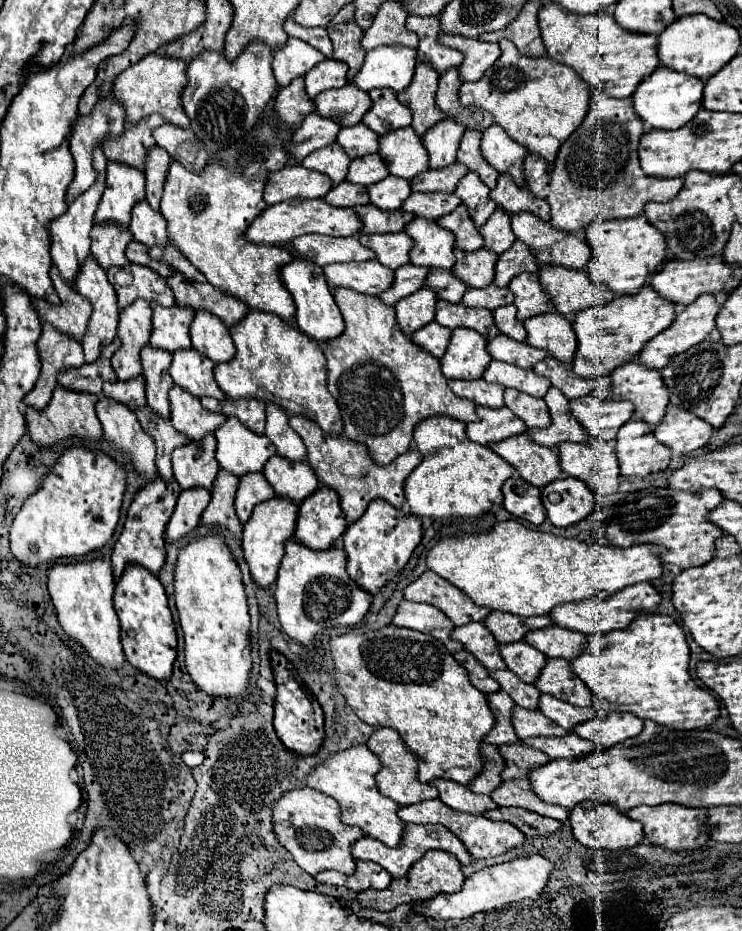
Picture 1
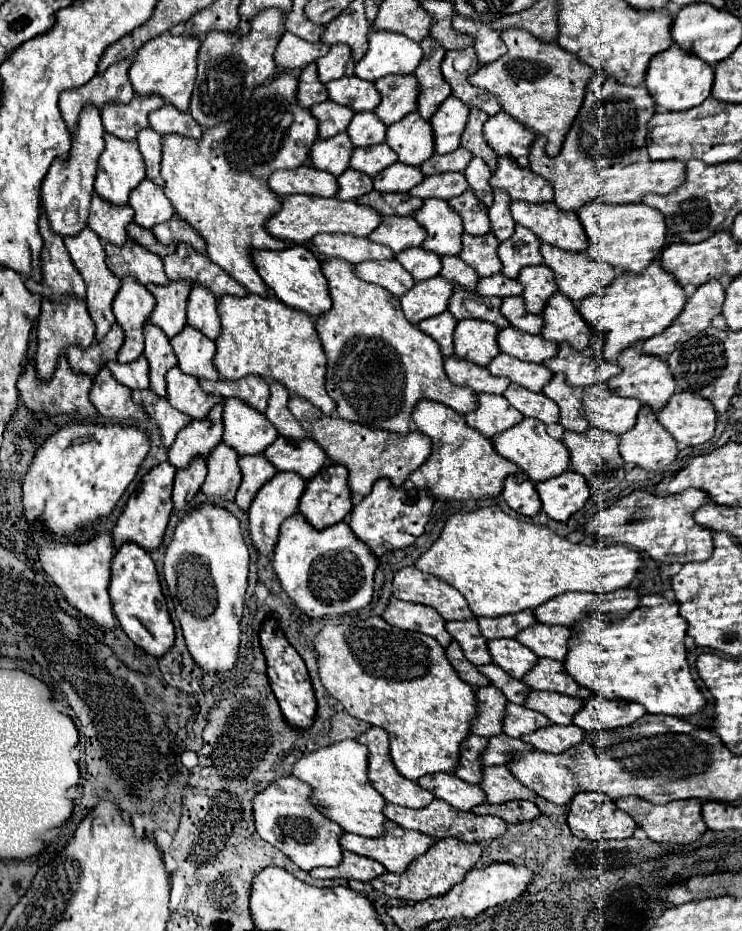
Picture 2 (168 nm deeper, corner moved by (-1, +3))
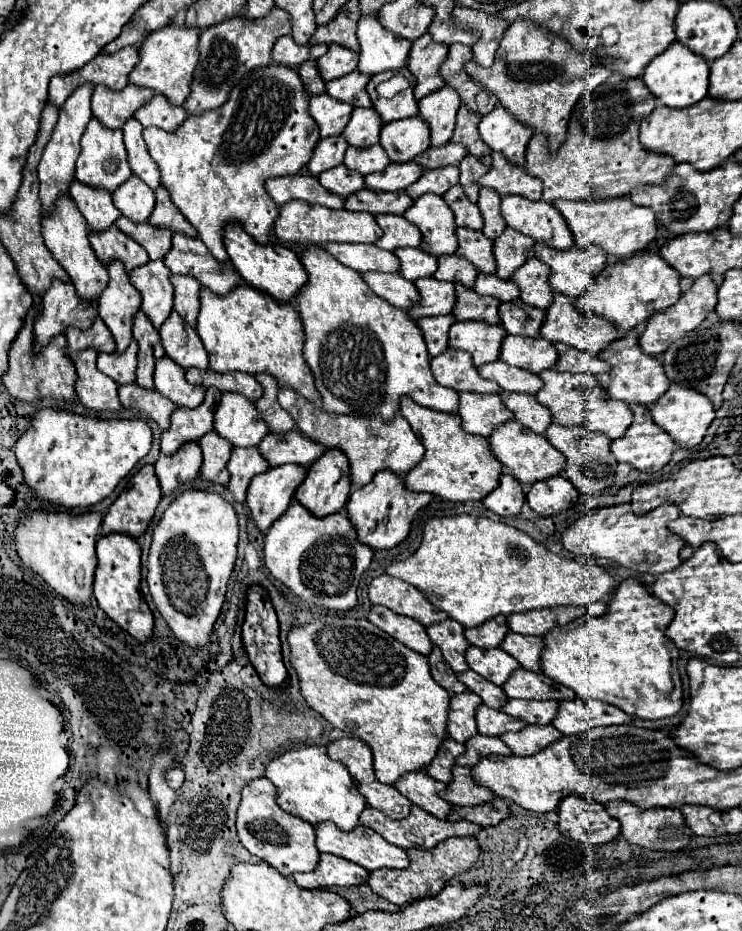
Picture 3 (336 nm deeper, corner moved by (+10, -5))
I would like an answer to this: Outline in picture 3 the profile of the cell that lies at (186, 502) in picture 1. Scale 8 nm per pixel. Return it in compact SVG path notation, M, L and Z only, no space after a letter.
M186 443L176 455L160 455L156 461L156 475L164 495L172 495L184 483L192 481L202 467L202 451L198 443Z

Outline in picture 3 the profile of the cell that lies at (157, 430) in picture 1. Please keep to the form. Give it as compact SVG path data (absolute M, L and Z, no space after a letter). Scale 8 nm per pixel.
M136 383L118 387L118 395L120 395L120 403L124 407L134 409L134 411L144 411L150 419L154 419L158 423L158 427L162 431L168 429L170 417L176 411L176 405L170 399L162 397L158 391L140 389L140 385L136 385Z

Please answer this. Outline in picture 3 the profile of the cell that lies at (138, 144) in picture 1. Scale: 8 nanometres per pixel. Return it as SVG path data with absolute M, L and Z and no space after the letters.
M98 85L92 95L92 113L108 129L120 129L136 109L146 105L154 97L152 89L140 89L126 85L122 91L110 91Z

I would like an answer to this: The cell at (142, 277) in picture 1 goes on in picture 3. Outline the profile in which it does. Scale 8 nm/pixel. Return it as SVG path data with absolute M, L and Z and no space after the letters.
M110 227L102 233L90 233L90 245L102 265L112 261L120 261L124 269L130 273L132 269L148 263L148 253L136 245L128 235L120 233L116 227Z

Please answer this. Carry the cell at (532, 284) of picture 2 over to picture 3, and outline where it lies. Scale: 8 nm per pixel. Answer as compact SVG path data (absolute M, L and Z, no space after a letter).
M536 257L528 259L526 265L522 265L512 275L512 281L520 289L520 301L546 311L548 305L552 303L552 289L548 285L548 275L550 275L548 265L536 261Z

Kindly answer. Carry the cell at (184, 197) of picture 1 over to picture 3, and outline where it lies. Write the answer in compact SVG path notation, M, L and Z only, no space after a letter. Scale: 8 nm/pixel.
M276 63L248 73L232 89L230 99L220 109L206 111L200 117L186 117L174 133L154 127L144 129L144 141L160 169L162 185L168 189L172 203L198 231L198 237L220 263L228 261L224 229L230 223L238 223L258 245L268 245L270 229L278 217L278 205L266 193L264 181L280 175L296 175L310 161L318 139L318 125L308 115L308 95L302 89L298 71Z

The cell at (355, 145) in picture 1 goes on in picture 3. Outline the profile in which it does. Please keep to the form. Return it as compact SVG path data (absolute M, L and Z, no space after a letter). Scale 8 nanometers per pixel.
M354 109L344 129L344 137L352 147L370 147L380 139L382 121L374 109Z

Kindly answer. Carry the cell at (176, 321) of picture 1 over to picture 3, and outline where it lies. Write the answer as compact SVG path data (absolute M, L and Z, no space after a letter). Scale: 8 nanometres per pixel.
M148 261L130 273L132 285L142 295L142 311L156 329L162 327L172 311L174 287L170 283L170 269L162 261Z

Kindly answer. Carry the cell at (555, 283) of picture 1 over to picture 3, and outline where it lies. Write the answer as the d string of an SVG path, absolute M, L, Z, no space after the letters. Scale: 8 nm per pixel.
M536 243L534 257L550 267L550 287L570 299L580 297L580 293L584 293L588 285L592 285L604 271L604 265L608 261L604 251L596 245L590 249L576 247L568 251L556 251L548 245Z

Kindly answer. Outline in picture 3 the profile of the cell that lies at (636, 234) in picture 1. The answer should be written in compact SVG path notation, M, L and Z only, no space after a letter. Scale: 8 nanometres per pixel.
M628 197L616 199L584 199L584 201L556 201L554 207L566 219L574 241L580 249L590 245L600 245L610 261L626 261L646 249L646 245L656 237L656 219L652 209L636 207Z

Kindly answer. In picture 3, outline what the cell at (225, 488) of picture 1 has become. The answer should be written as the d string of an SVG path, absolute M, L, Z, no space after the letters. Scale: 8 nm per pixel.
M214 431L206 433L200 441L198 441L202 453L204 453L204 463L200 469L200 477L208 483L216 483L216 485L228 485L228 469L226 463L230 459L232 453L232 445L218 437Z

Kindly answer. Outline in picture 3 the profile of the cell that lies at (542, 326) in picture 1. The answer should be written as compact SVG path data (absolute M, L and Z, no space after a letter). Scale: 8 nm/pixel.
M554 293L554 301L550 305L550 309L546 311L546 319L540 327L540 337L548 339L550 343L556 343L556 341L562 341L570 347L576 347L576 349L582 349L590 355L598 355L602 349L606 349L616 337L616 329L604 321L602 317L596 317L596 315L584 315L584 313L578 313L578 309L572 305L572 301L560 293Z

